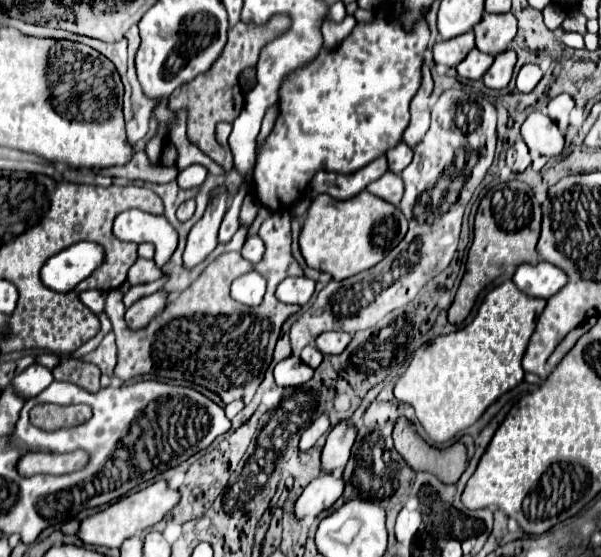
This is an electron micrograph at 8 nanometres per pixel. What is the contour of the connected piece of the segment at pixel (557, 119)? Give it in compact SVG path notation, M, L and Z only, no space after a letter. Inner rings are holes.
M559 94L549 102L549 116L559 126L559 130L565 134L569 126L569 114L575 108L575 100L569 94Z

